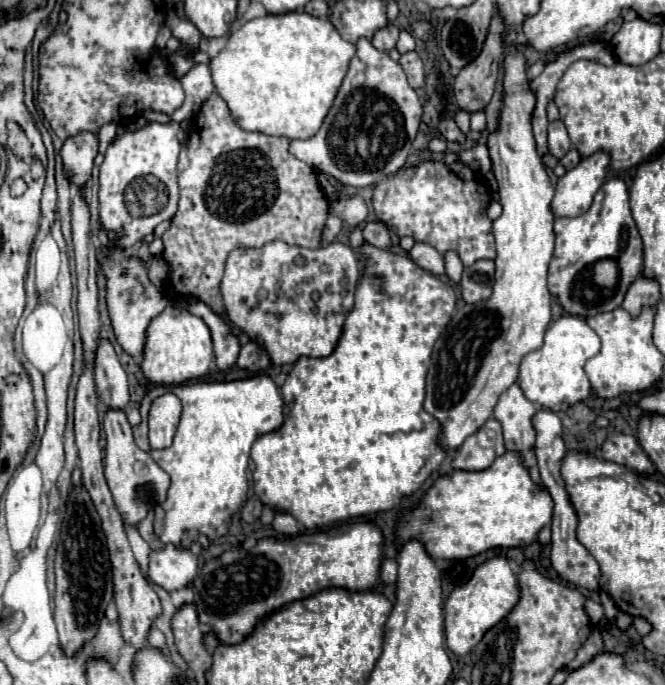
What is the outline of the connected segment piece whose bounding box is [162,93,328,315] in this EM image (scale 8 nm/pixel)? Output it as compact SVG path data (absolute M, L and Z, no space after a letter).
M212 93L208 97L198 115L192 119L188 143L180 151L180 203L176 215L170 221L170 227L162 235L162 257L170 267L164 289L170 297L190 295L204 301L214 313L226 315L220 295L220 279L224 277L224 265L230 251L264 247L266 243L276 239L296 247L320 247L322 231L328 219L328 199L318 183L314 169L308 167L304 161L296 159L288 151L288 147L290 143L286 137L270 137L266 133L250 133L240 129L232 119L226 101L218 93Z

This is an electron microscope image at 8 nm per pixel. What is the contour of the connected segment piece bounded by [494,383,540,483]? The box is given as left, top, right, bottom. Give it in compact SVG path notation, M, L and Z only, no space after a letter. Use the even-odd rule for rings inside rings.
M514 383L508 391L504 391L494 407L494 417L502 425L504 443L508 451L520 451L524 455L524 465L530 469L532 479L540 483L540 473L536 471L536 455L534 455L534 441L536 431L532 425L532 417L536 415L534 403L530 403L522 389Z

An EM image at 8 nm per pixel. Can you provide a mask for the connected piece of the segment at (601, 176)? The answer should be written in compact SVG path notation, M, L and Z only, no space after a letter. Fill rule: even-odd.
M596 151L584 157L574 169L570 169L556 183L556 195L552 199L552 211L556 217L582 215L592 205L594 193L606 181L610 167L610 155Z

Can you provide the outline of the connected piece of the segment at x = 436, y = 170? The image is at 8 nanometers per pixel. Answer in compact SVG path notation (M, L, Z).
M436 159L422 161L416 167L380 179L372 193L372 207L380 223L394 229L398 237L410 235L416 243L432 245L440 255L456 251L464 267L480 259L496 259L492 221L486 215L488 205L488 187L482 177L462 161L452 165Z

